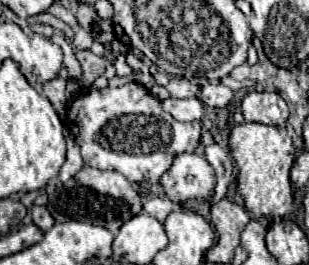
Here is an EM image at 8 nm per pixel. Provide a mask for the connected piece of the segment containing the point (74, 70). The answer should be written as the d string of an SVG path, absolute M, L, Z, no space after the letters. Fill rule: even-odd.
M52 36L50 40L62 48L62 54L64 54L62 64L64 64L64 68L68 70L70 78L74 78L76 82L80 82L80 78L82 78L82 68L80 68L80 62L78 62L76 56L74 56L74 48L66 42L64 36Z

